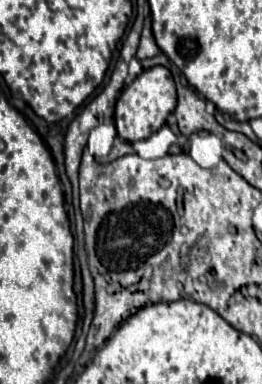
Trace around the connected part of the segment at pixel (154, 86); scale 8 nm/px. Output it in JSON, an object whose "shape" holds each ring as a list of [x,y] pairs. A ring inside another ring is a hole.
{"shape":[[[164,66],[148,68],[130,86],[124,88],[115,104],[114,118],[118,136],[128,142],[150,138],[156,130],[160,130],[166,124],[166,118],[174,108],[176,108],[176,84],[172,80],[170,70]]]}

